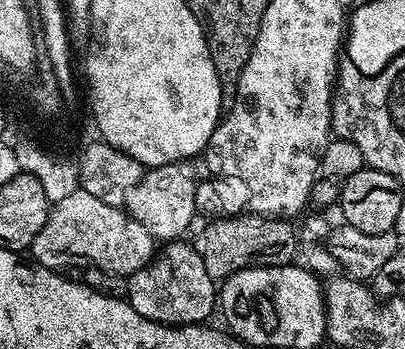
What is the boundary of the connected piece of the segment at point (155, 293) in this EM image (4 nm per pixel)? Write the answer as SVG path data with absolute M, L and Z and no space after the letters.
M171 240L158 251L145 268L133 272L127 278L126 302L133 312L145 316L145 320L160 322L166 326L197 326L208 321L207 318L217 306L217 282L205 269L205 260L199 255L198 245L190 246L187 240Z

